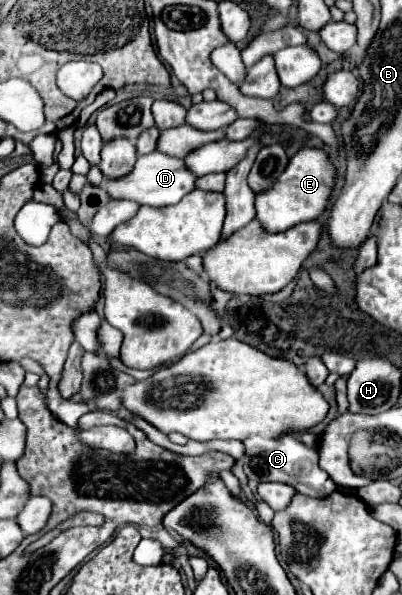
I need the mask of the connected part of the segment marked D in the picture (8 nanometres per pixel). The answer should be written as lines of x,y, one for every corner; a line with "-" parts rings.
154,151
150,155
138,157
136,167
130,175
116,179
116,181
104,181
102,187
106,187
106,191
110,193
112,199
130,199
130,201
136,201
140,205
166,207
166,205
174,205
174,203
182,201
184,195
194,191
196,179
198,177
194,177
194,173
190,173
190,169
186,169
184,159
176,159
176,157
170,157
166,153

